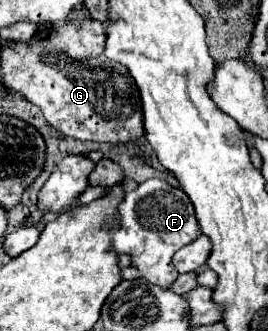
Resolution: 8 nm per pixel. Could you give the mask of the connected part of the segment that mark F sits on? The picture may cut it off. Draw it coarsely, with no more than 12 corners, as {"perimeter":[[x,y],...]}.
{"perimeter":[[161,179],[125,193],[111,249],[171,289],[199,237],[187,193]]}

